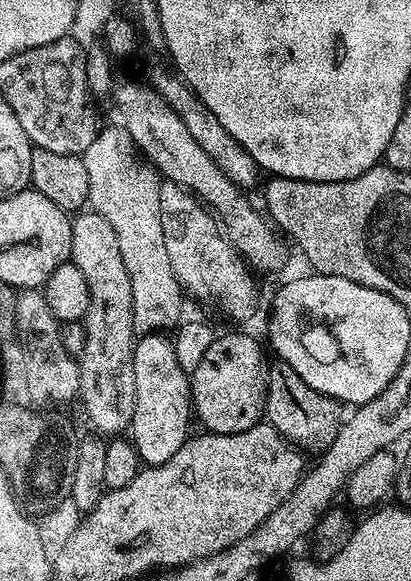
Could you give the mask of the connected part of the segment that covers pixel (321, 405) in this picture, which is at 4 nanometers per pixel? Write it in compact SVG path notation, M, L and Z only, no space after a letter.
M280 360L274 363L274 366L272 363L267 370L264 417L286 442L302 452L310 450L313 456L320 455L339 432L343 421L342 407L337 399L329 398L323 392L315 392L315 388L311 388L311 384L307 384L307 380L303 380L303 376L295 372L295 368Z

